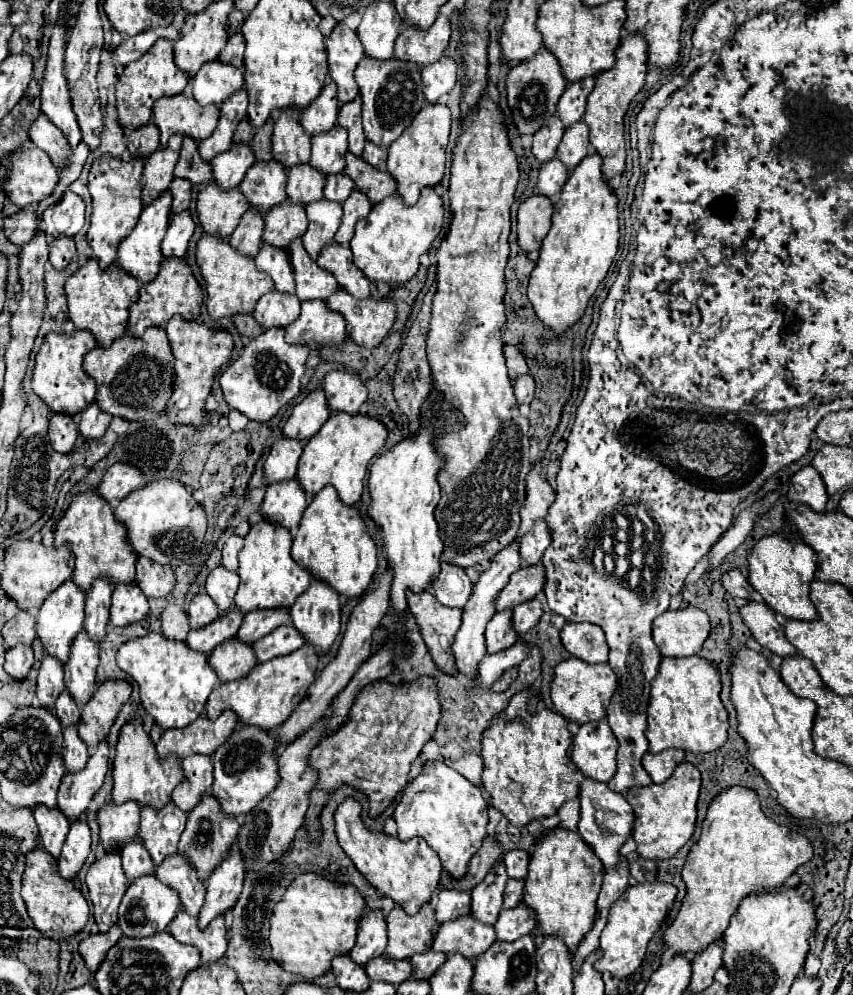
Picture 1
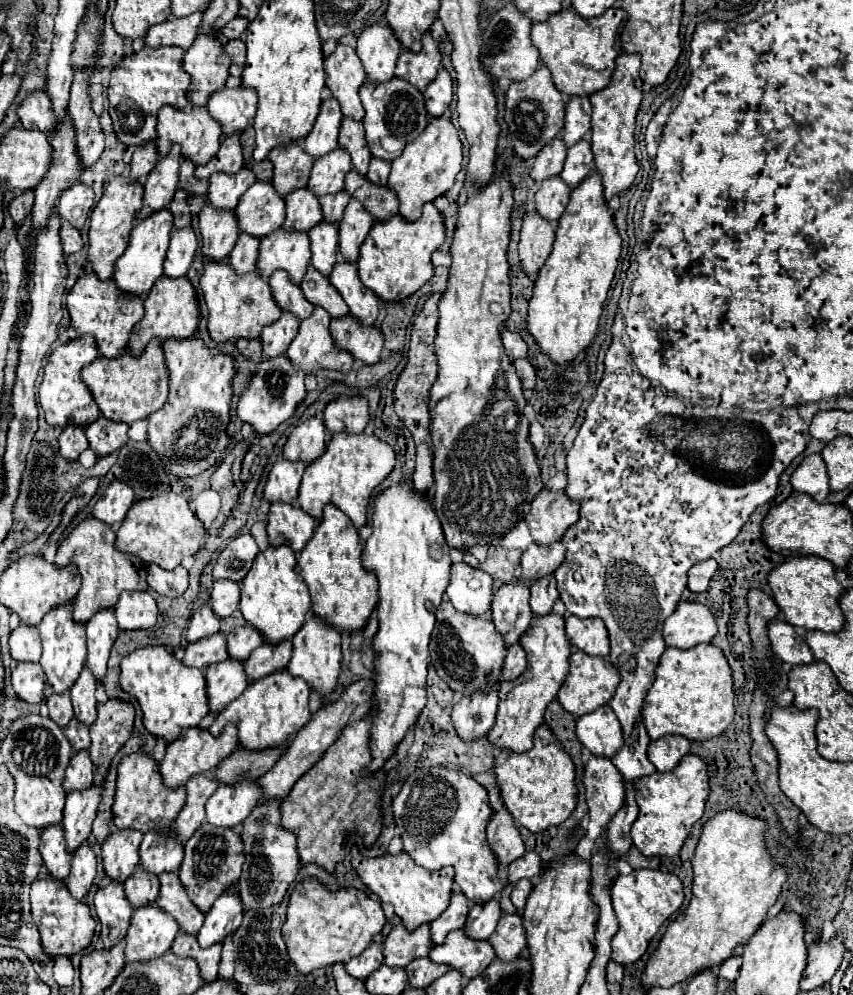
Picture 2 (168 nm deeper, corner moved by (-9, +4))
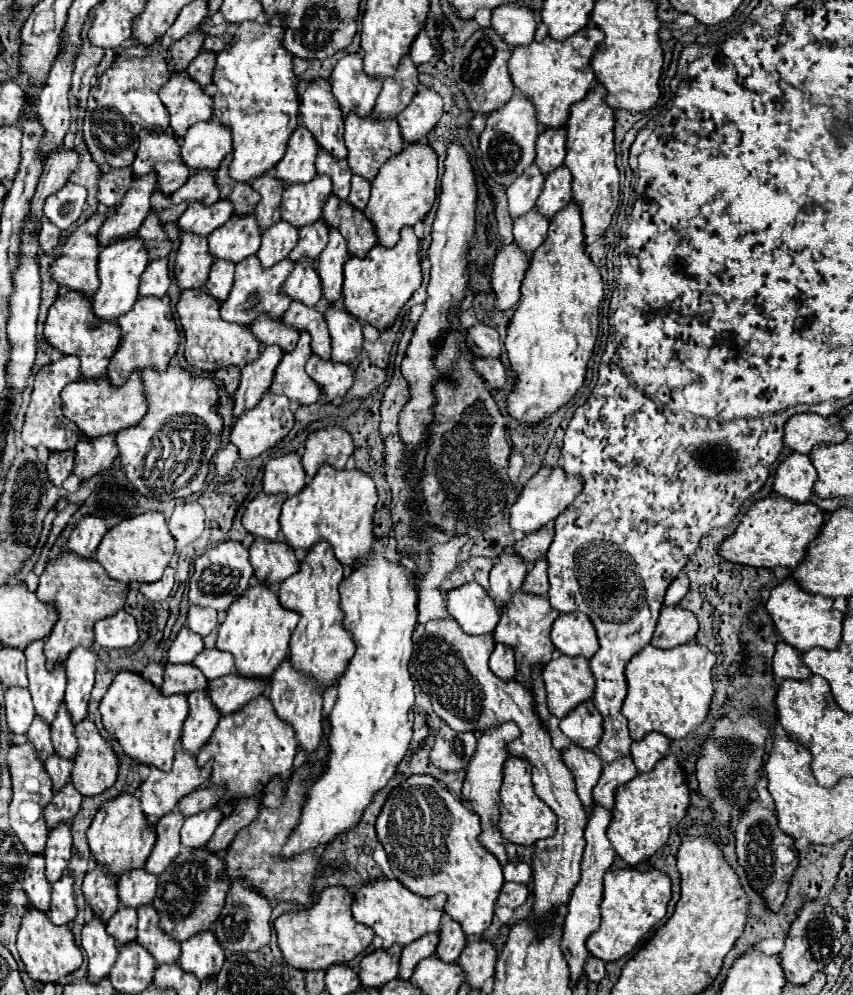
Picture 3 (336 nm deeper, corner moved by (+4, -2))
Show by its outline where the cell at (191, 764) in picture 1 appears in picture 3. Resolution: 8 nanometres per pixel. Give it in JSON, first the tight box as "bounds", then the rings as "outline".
{"bounds":[146,809,184,875],"outline":[[[174,809],[172,813],[164,815],[158,825],[156,825],[156,845],[146,861],[146,871],[160,875],[170,863],[172,857],[176,857],[176,853],[180,851],[180,829],[184,825],[184,815]]]}

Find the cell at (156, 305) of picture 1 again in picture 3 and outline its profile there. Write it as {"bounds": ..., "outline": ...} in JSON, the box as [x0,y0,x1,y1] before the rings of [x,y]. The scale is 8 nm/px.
{"bounds":[108,297,180,385],"outline":[[[138,297],[136,305],[128,313],[124,313],[118,323],[122,329],[122,339],[108,365],[108,379],[112,379],[112,385],[122,385],[134,369],[142,371],[146,367],[168,367],[170,359],[176,355],[176,349],[180,345],[180,335],[176,329],[176,321],[170,315],[168,297]]]}

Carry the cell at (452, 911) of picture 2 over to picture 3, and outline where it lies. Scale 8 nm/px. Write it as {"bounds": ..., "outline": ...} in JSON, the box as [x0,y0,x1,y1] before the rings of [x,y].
{"bounds":[400,933,440,979],"outline":[[[426,933],[420,939],[406,945],[402,949],[402,959],[400,959],[400,977],[410,979],[414,967],[418,965],[418,961],[422,961],[422,959],[436,953],[438,941],[440,941],[440,933]]]}

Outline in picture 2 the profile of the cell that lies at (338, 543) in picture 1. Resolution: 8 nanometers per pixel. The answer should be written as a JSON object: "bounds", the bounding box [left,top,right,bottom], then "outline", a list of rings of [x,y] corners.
{"bounds":[295,505,377,633],"outline":[[[327,505],[323,521],[297,555],[295,573],[309,585],[313,613],[341,633],[361,631],[377,607],[377,579],[361,567],[361,553],[355,525],[337,507]]]}

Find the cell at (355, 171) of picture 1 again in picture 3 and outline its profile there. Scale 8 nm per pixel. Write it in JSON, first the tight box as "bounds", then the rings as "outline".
{"bounds":[322,193,376,257],"outline":[[[330,193],[328,201],[324,203],[322,219],[326,219],[330,227],[340,229],[348,243],[350,255],[364,257],[376,245],[376,227],[372,227],[372,221],[364,215],[364,211],[358,211],[356,207],[348,205],[348,201],[338,199],[334,193]]]}

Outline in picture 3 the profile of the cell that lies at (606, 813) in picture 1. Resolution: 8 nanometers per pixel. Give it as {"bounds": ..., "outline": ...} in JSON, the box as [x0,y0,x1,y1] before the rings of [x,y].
{"bounds":[562,745,604,815],"outline":[[[570,745],[568,751],[562,751],[562,759],[564,759],[564,765],[572,771],[574,781],[576,781],[576,793],[578,793],[586,813],[590,815],[592,807],[594,807],[592,789],[596,787],[596,783],[602,775],[604,763],[600,761],[598,753],[584,751],[576,745]]]}

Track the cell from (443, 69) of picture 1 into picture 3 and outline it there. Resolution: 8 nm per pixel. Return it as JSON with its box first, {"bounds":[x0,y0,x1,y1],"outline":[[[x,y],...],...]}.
{"bounds":[398,89,442,143],"outline":[[[422,89],[414,95],[412,103],[398,115],[404,141],[414,143],[430,133],[442,117],[442,97],[432,89]]]}

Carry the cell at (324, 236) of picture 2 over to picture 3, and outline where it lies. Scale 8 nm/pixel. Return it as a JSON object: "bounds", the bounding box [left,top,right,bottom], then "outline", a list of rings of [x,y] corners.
{"bounds":[284,257,322,307],"outline":[[[302,257],[300,261],[296,261],[294,271],[284,283],[284,291],[292,299],[300,299],[304,305],[316,307],[322,299],[322,285],[320,275],[316,273],[316,261],[310,257]]]}

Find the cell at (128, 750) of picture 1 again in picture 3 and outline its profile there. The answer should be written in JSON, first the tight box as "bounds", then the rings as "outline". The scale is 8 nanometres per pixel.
{"bounds":[88,793,156,875],"outline":[[[120,793],[118,797],[106,801],[98,809],[88,829],[88,845],[90,851],[96,855],[96,861],[108,865],[110,871],[116,875],[132,867],[144,867],[144,861],[148,859],[154,847],[154,841],[156,841],[156,827],[146,821],[144,811],[140,809],[140,799],[132,793]]]}

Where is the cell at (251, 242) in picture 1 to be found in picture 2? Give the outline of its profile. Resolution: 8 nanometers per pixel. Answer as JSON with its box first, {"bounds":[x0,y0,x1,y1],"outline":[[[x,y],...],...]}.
{"bounds":[229,233,259,275],"outline":[[[243,233],[243,235],[239,235],[239,239],[229,255],[229,265],[241,275],[255,271],[257,251],[259,251],[259,239],[253,239]]]}

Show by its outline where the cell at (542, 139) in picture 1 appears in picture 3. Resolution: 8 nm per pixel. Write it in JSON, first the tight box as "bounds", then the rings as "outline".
{"bounds":[506,163,544,217],"outline":[[[534,163],[506,189],[510,215],[520,217],[528,209],[532,209],[542,193],[542,187],[544,187],[544,175],[540,167]]]}

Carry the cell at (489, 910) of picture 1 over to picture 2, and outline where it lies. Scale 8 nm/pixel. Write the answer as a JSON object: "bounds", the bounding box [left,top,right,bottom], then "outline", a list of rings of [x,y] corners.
{"bounds":[465,899,501,941],"outline":[[[499,899],[481,905],[471,905],[471,911],[465,921],[465,935],[475,941],[487,939],[495,931],[499,919],[501,919]]]}

